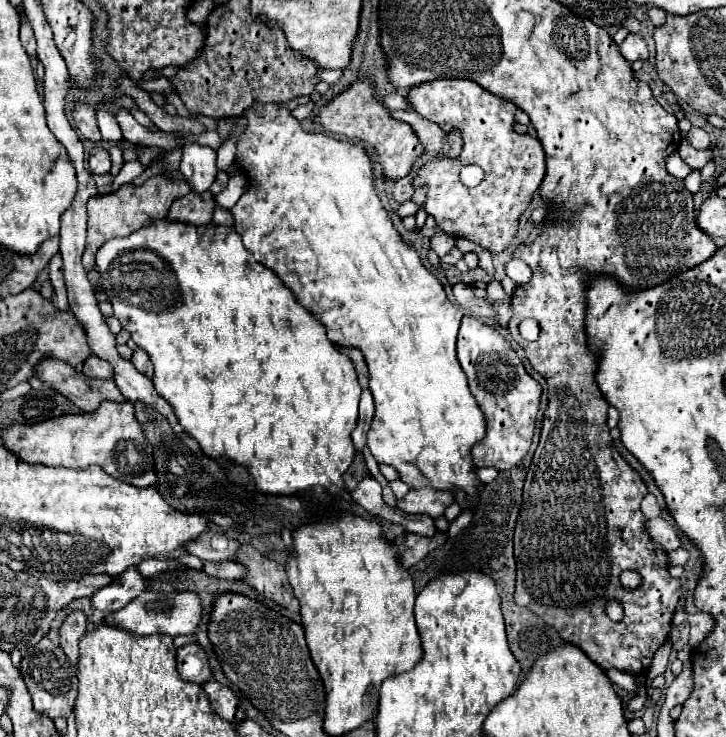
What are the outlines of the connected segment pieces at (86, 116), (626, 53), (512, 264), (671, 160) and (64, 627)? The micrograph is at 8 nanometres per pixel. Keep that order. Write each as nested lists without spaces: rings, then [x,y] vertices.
[[[77,105],[73,109],[73,117],[75,117],[75,125],[79,129],[79,133],[89,139],[89,141],[101,141],[101,133],[97,127],[97,117],[95,117],[95,109],[85,107],[85,105]]]
[[[627,35],[627,39],[619,45],[621,49],[621,55],[633,63],[633,61],[647,61],[649,57],[649,51],[647,51],[647,45],[643,41],[643,37],[639,35]]]
[[[511,259],[511,261],[507,263],[505,271],[507,271],[507,275],[509,275],[517,285],[523,285],[523,283],[527,283],[527,281],[531,279],[531,269],[529,269],[523,261],[519,261],[519,259]]]
[[[675,151],[675,153],[671,153],[669,157],[667,157],[667,171],[673,175],[673,177],[677,177],[677,179],[685,179],[687,175],[689,175],[689,165],[679,157],[679,153]]]
[[[71,611],[59,627],[59,645],[65,651],[65,655],[73,661],[73,665],[79,659],[77,643],[85,633],[87,623],[89,623],[89,617],[83,611]]]

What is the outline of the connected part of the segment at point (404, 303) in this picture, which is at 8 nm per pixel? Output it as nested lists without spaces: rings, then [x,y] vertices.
[[[257,101],[255,105],[251,105],[251,109],[245,109],[245,113],[241,117],[247,119],[247,125],[245,125],[243,133],[237,137],[235,163],[239,165],[239,169],[243,173],[247,173],[251,187],[235,203],[235,207],[231,209],[231,215],[235,219],[235,231],[241,235],[243,245],[253,253],[253,257],[259,263],[263,263],[265,267],[269,267],[271,271],[275,271],[283,279],[283,283],[293,291],[293,295],[297,297],[297,301],[305,309],[309,309],[315,317],[319,317],[319,321],[329,329],[327,335],[333,343],[345,345],[345,347],[359,347],[363,351],[367,367],[369,367],[369,389],[371,389],[373,399],[375,399],[375,417],[373,417],[371,429],[367,433],[367,443],[369,443],[369,449],[371,449],[375,461],[393,465],[399,471],[401,479],[407,481],[415,489],[433,487],[433,489],[449,489],[451,491],[451,487],[457,485],[457,487],[465,489],[465,493],[469,497],[469,505],[473,505],[477,501],[477,491],[479,491],[477,487],[481,483],[471,473],[471,469],[475,465],[471,461],[469,451],[479,441],[479,437],[485,435],[485,417],[483,417],[477,401],[469,393],[467,377],[465,377],[465,373],[457,361],[457,355],[455,355],[455,341],[457,341],[459,323],[463,319],[463,311],[447,299],[443,283],[429,269],[425,269],[417,249],[411,243],[407,243],[401,237],[401,233],[395,229],[395,225],[391,221],[391,213],[381,205],[381,199],[375,191],[375,183],[373,183],[375,173],[373,173],[373,163],[371,163],[369,153],[359,143],[355,145],[349,141],[333,139],[325,133],[305,131],[303,125],[291,115],[291,111],[285,109],[285,105],[275,105],[275,103],[263,105]]]

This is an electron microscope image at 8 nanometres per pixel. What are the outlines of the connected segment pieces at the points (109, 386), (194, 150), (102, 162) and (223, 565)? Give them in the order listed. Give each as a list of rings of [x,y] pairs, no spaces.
[[[51,357],[35,365],[35,377],[47,383],[51,389],[65,395],[81,411],[95,411],[101,401],[111,399],[123,403],[125,397],[119,393],[113,381],[89,379],[83,373],[77,373],[65,361],[55,361]]]
[[[185,143],[183,145],[183,159],[179,171],[183,173],[185,181],[191,185],[193,191],[203,193],[215,181],[215,151],[211,147],[203,147],[199,143]]]
[[[95,147],[91,149],[91,155],[89,155],[89,169],[99,175],[99,173],[107,173],[111,169],[111,157],[109,157],[109,151],[103,149],[103,147]]]
[[[219,561],[219,563],[205,563],[205,573],[217,579],[243,579],[243,565],[237,561]]]

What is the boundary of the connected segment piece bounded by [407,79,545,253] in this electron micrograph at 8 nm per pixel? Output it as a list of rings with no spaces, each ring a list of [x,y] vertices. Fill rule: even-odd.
[[[469,79],[423,83],[411,89],[407,99],[425,119],[439,123],[445,131],[455,127],[463,135],[461,157],[437,157],[419,169],[413,183],[417,187],[429,187],[425,211],[435,217],[447,235],[465,237],[491,253],[507,249],[517,233],[519,215],[527,209],[527,201],[531,201],[545,177],[545,153],[541,143],[529,133],[515,133],[513,113],[517,107],[511,101],[495,97]],[[463,165],[479,165],[485,171],[485,179],[475,189],[467,189],[461,183],[459,171]]]

